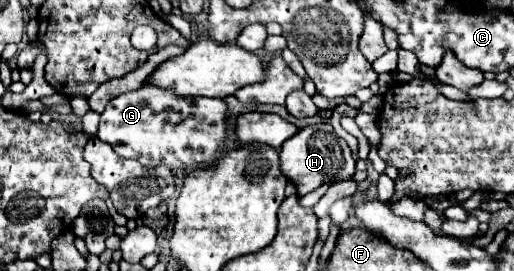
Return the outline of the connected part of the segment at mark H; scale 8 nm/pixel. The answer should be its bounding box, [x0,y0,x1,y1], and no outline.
[280,123,356,195]

